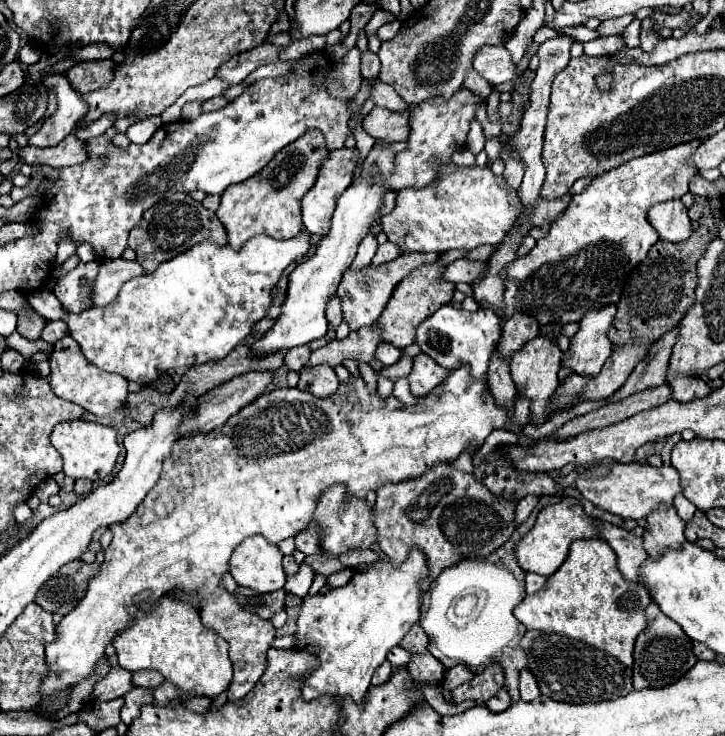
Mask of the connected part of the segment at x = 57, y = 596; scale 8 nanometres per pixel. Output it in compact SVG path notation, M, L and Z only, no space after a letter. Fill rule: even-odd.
M72 561L70 565L64 565L46 585L42 585L36 603L58 615L70 613L80 597L84 597L86 581L98 571L98 563L84 563L84 561Z

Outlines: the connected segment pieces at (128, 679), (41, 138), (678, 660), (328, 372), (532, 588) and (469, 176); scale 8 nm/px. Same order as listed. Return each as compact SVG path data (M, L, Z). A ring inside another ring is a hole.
M112 667L108 677L104 677L102 681L96 683L96 687L92 691L92 699L94 701L112 701L112 699L123 697L126 691L130 691L132 687L132 673L122 667Z
M64 73L46 75L42 85L56 93L58 109L54 115L44 119L40 131L36 131L30 137L30 145L46 147L46 145L58 145L66 135L70 135L76 123L88 113L88 105L84 103L82 95L72 89Z
M650 603L646 607L646 629L636 637L634 645L634 689L646 689L646 687L666 687L670 683L676 683L698 659L692 653L692 641L666 617L658 605Z
M316 365L316 367L302 367L300 369L300 383L298 389L308 391L316 397L330 397L340 387L340 381L330 365Z
M526 573L526 593L528 593L528 595L536 593L538 589L542 589L544 583L546 583L546 577L536 575L536 573Z
M442 165L438 169L438 179L422 189L404 189L398 191L396 207L380 217L382 231L388 235L388 241L400 247L402 253L446 253L450 249L474 249L478 245L490 243L500 245L506 237L510 225L514 225L514 217L520 211L520 199L514 189L508 187L504 177L494 175L490 167L460 167L460 165Z

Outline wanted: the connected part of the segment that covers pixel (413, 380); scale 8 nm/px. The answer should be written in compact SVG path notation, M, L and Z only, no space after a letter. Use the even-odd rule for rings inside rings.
M420 353L420 355L414 357L414 367L412 367L412 373L408 375L410 391L416 397L424 397L438 383L442 383L448 375L450 375L450 371L442 369L434 359L430 359L428 355Z

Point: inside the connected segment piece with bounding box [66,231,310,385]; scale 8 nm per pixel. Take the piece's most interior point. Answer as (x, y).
(199, 306)

